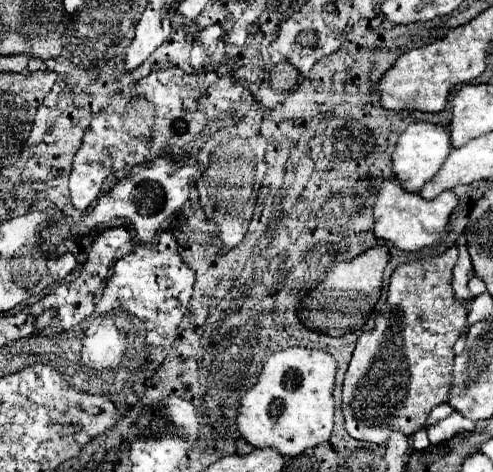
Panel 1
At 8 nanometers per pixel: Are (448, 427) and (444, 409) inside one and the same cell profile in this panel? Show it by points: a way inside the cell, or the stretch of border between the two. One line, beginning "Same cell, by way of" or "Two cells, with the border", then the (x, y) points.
Two cells, with the border (426, 427), (447, 418), (455, 411)

